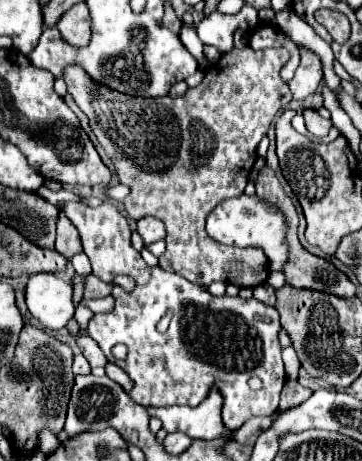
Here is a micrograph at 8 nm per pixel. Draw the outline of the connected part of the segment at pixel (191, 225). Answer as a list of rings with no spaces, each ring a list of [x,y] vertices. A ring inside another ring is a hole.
[[[232,47],[218,61],[214,61],[206,71],[198,87],[188,89],[180,97],[134,97],[110,89],[108,85],[96,83],[80,65],[64,67],[64,81],[68,93],[74,97],[76,105],[88,115],[90,127],[98,137],[100,145],[114,159],[120,183],[130,187],[130,195],[124,199],[126,213],[132,219],[142,219],[146,215],[158,217],[166,225],[166,253],[160,257],[160,265],[168,271],[180,273],[190,283],[208,287],[214,281],[232,283],[236,287],[256,287],[262,285],[268,275],[268,259],[256,249],[238,249],[212,241],[204,229],[208,211],[226,197],[236,197],[244,193],[250,169],[256,161],[256,147],[266,135],[274,115],[280,107],[292,101],[292,93],[280,79],[280,69],[288,63],[290,53],[284,47],[278,49],[250,49]]]

